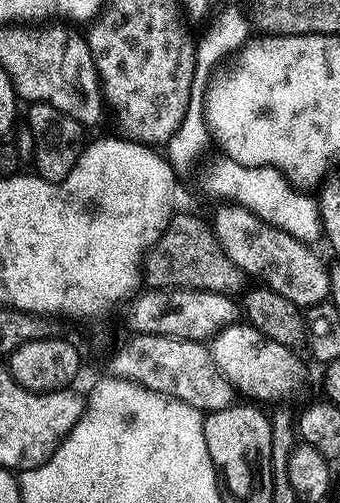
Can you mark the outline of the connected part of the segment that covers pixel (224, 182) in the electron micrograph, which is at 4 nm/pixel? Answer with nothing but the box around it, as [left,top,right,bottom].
[201,155,322,243]

